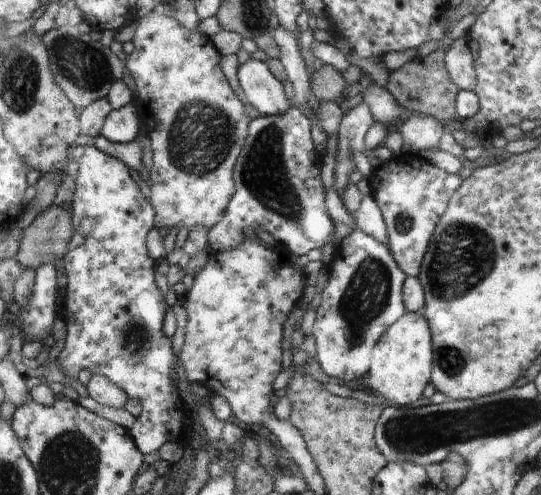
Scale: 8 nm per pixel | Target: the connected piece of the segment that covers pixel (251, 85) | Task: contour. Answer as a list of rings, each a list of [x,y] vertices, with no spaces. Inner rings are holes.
[[[247,60],[238,67],[237,77],[245,93],[245,102],[259,115],[281,117],[294,106],[288,85],[277,80],[264,62]]]

